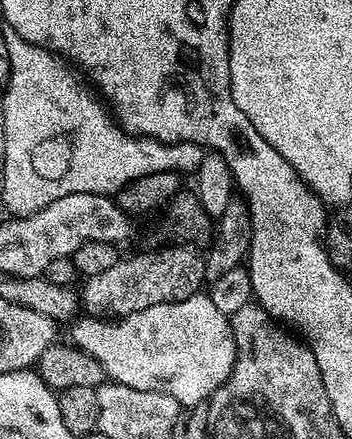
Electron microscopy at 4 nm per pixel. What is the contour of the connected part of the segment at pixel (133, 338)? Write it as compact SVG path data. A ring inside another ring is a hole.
M202 291L182 302L160 303L144 311L136 311L127 317L102 320L82 315L69 326L69 344L82 349L96 363L113 384L136 387L136 391L160 391L172 395L179 406L189 407L209 402L210 397L228 379L236 355L234 336L230 330L230 318L221 313L212 299Z

